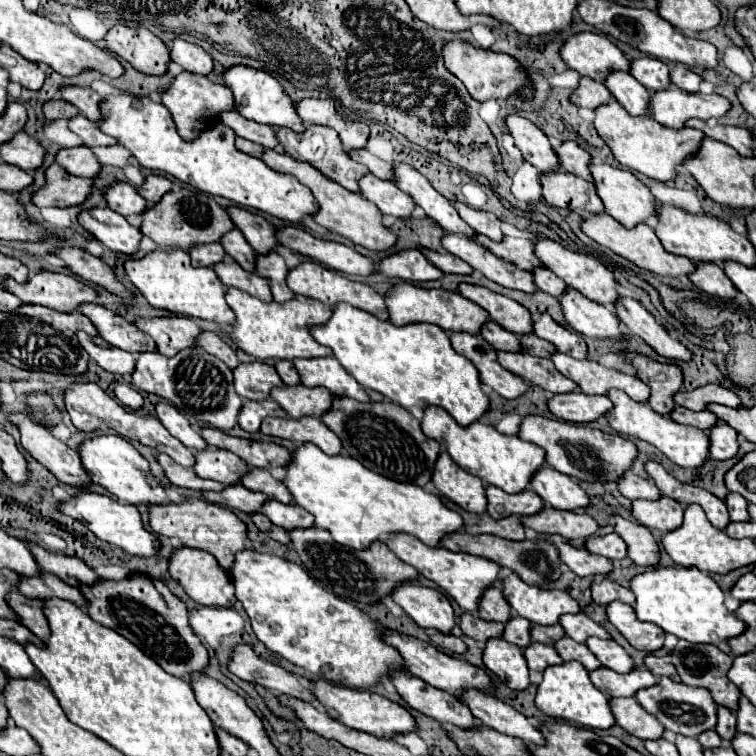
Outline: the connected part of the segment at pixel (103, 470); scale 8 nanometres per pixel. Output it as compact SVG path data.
M102 434L102 436L86 438L78 446L78 454L92 482L106 488L120 502L126 502L126 504L166 504L170 502L166 492L160 486L152 488L152 474L150 474L148 462L134 450L134 446L126 438L118 434Z

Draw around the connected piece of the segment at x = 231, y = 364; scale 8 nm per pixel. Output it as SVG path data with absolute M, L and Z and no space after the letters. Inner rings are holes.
M202 332L202 334L200 334L200 340L198 340L198 346L204 348L208 354L218 356L218 358L220 358L228 368L232 368L232 370L240 364L236 352L234 352L224 340L220 340L220 338L218 338L216 334L212 334L212 332Z

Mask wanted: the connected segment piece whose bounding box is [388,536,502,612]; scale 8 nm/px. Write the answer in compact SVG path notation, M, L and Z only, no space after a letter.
M390 536L388 548L392 548L392 552L404 564L414 566L418 574L436 582L466 612L476 612L484 590L502 582L498 576L500 566L496 562L490 562L490 560L484 560L484 558L478 558L466 552L448 552L446 548L428 548L426 544L420 544L420 540L416 540L414 536Z

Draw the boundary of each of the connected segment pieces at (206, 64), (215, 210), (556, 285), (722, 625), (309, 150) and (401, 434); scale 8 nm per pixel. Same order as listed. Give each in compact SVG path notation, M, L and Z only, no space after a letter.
M180 38L172 42L170 56L176 64L180 64L186 72L192 72L192 74L208 76L214 68L214 60L210 54L206 54L198 44L190 44Z
M172 190L168 194L164 194L164 198L152 206L148 212L142 214L142 232L144 236L150 236L158 246L164 248L182 248L186 252L190 252L194 246L198 244L212 244L212 242L220 242L220 238L234 230L234 222L228 216L228 212L216 204L214 198L210 198L208 194L196 192L196 190Z
M538 268L536 272L532 272L536 276L536 286L542 292L552 294L554 298L560 298L564 294L564 290L568 290L568 284L564 280L560 280L552 270L548 268Z
M674 566L646 570L644 574L632 578L630 588L636 594L634 610L640 620L652 622L664 632L692 644L712 644L712 634L716 634L718 640L726 642L746 630L744 620L736 618L724 608L724 592L718 588L718 584L696 568Z
M308 126L302 134L296 134L296 132L288 130L288 128L286 128L286 130L280 128L280 130L276 132L276 136L278 136L280 144L284 146L284 150L286 150L288 154L294 154L296 160L312 164L318 172L322 172L326 178L334 180L334 182L340 184L342 188L346 188L346 190L350 190L350 192L356 192L356 194L360 192L360 186L358 186L358 180L362 178L362 176L360 176L360 164L354 162L354 160L348 156L348 150L344 152L344 144L342 144L342 140L340 140L340 136L338 136L336 130L326 128L326 126Z
M334 398L334 404L322 416L322 422L338 434L346 454L362 462L368 470L396 482L410 482L416 486L426 486L432 480L440 444L424 436L420 422L402 406L392 402L364 404L352 398Z

